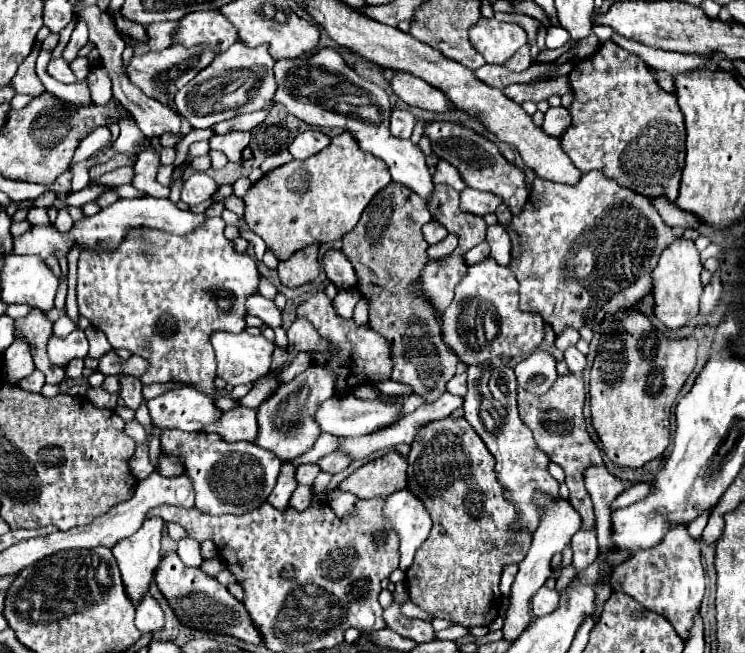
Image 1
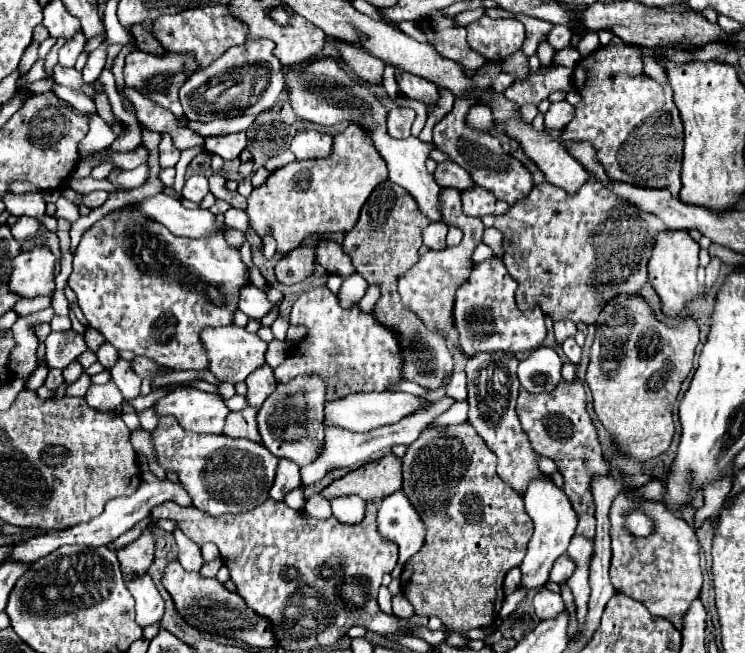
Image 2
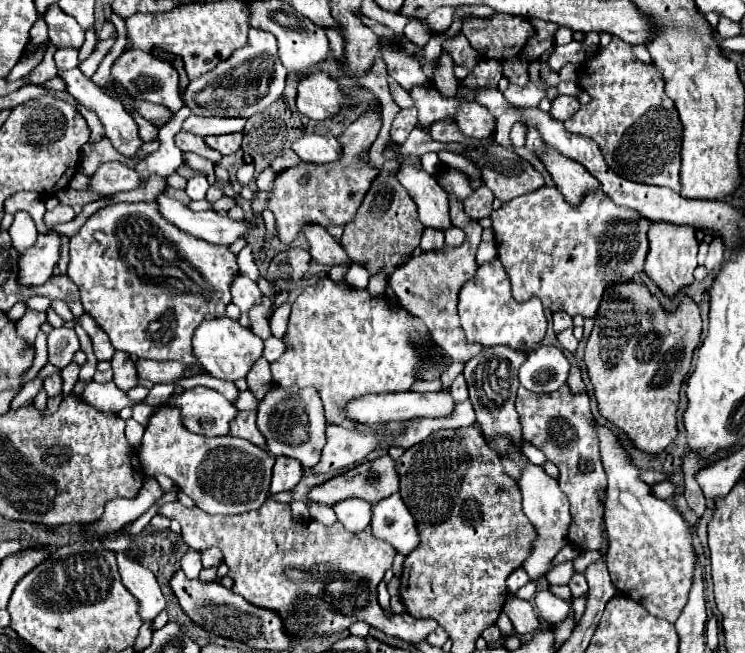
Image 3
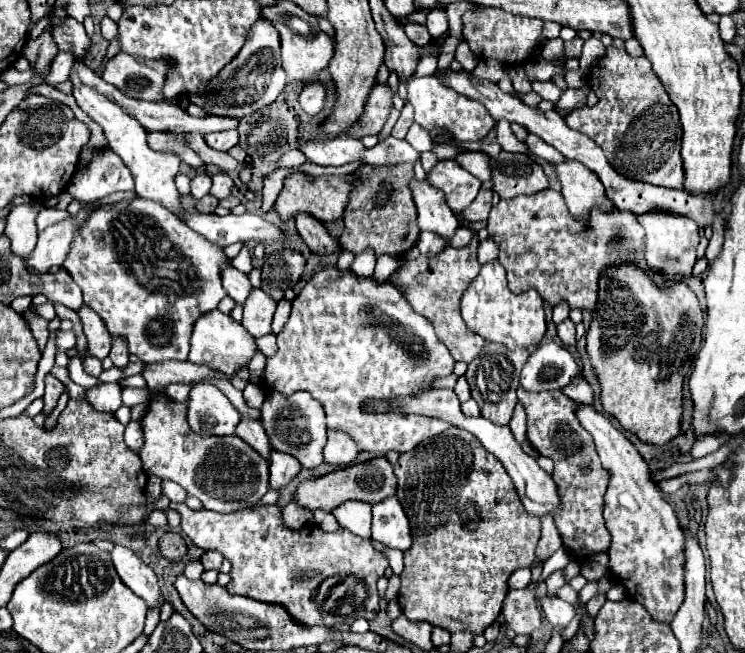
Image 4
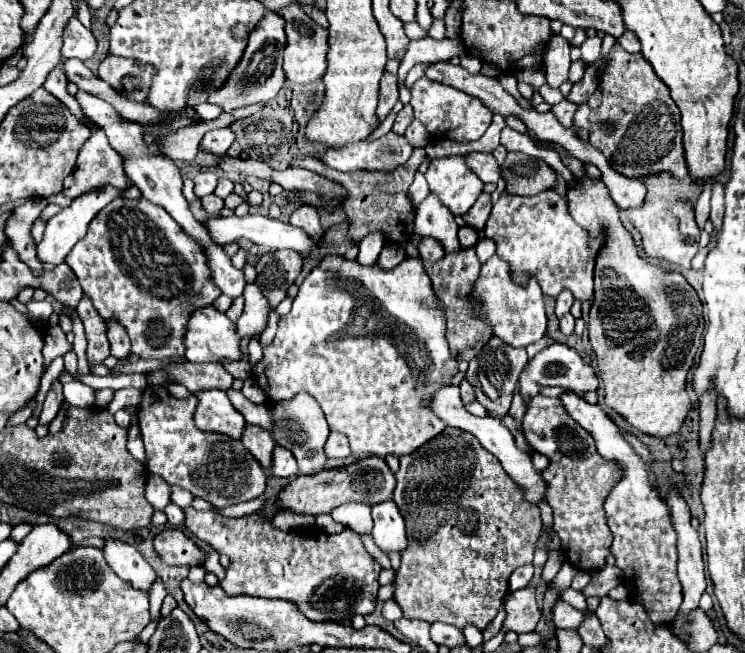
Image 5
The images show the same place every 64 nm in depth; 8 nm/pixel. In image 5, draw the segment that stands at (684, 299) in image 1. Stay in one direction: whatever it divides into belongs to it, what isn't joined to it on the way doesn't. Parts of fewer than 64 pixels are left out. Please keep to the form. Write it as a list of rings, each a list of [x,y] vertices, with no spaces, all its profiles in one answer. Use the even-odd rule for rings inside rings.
[[[670,174],[646,176],[642,178],[642,182],[648,188],[646,202],[642,208],[626,210],[626,216],[640,232],[646,256],[668,260],[682,268],[690,268],[690,260],[696,256],[698,242],[700,242],[700,228],[694,220],[692,204],[696,204],[696,198],[702,192],[702,186],[692,182],[690,176],[684,180],[676,180]]]

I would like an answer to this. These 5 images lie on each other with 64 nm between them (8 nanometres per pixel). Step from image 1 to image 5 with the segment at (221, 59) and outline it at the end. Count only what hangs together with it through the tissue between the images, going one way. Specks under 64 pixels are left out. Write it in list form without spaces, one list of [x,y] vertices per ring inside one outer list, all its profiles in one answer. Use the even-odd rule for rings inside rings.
[[[268,10],[262,20],[256,24],[256,28],[252,30],[252,34],[248,36],[248,46],[240,58],[240,62],[236,64],[236,70],[232,70],[232,74],[228,74],[228,82],[224,82],[224,86],[220,86],[220,90],[214,90],[214,94],[210,94],[208,102],[216,104],[222,108],[222,112],[232,112],[236,108],[244,108],[244,106],[252,106],[252,104],[268,104],[282,88],[286,74],[282,70],[282,54],[284,54],[284,18],[280,18],[278,14],[274,14],[272,10]]]

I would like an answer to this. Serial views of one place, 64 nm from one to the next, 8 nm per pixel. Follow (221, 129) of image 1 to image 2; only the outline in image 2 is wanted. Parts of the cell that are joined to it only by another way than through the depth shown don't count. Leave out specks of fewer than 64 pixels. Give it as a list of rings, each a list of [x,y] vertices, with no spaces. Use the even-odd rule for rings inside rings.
[[[240,116],[240,118],[220,118],[220,120],[212,120],[208,124],[200,124],[200,122],[188,122],[190,130],[198,132],[200,136],[208,138],[208,136],[222,136],[222,134],[232,134],[232,132],[242,132],[248,130],[248,126],[254,122],[256,118],[252,116]]]

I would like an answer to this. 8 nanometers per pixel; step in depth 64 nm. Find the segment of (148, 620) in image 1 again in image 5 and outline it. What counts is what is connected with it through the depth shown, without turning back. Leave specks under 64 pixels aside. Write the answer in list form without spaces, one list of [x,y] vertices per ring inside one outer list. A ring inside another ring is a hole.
[[[106,540],[104,556],[106,556],[106,562],[110,564],[110,568],[122,580],[132,584],[132,588],[150,592],[150,586],[156,580],[156,572],[134,546],[120,542],[120,540]]]

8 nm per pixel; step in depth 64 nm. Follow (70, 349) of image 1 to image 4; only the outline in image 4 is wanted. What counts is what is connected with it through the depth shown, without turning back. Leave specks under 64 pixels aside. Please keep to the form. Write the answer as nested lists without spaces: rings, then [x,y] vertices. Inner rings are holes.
[[[56,332],[56,364],[58,366],[68,366],[68,350],[76,346],[76,334],[70,332]]]

